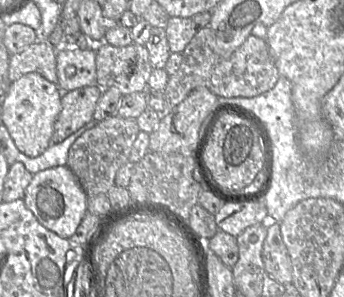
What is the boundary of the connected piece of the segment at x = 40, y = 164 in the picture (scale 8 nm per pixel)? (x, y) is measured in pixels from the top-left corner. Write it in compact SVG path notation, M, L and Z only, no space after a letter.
M92 120L70 135L67 139L59 144L51 144L48 149L36 158L30 158L20 153L16 162L22 163L31 174L58 167L66 166L68 153L74 142L87 130L95 127L99 122Z

